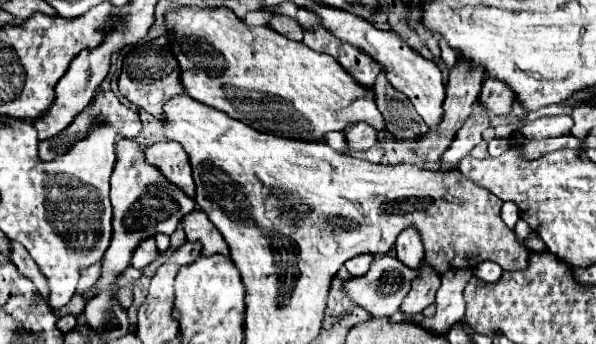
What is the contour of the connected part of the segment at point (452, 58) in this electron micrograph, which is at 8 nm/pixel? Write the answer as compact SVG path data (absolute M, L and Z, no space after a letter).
M443 39L439 41L439 47L441 49L441 58L444 63L447 65L448 69L453 68L457 62L456 52Z

